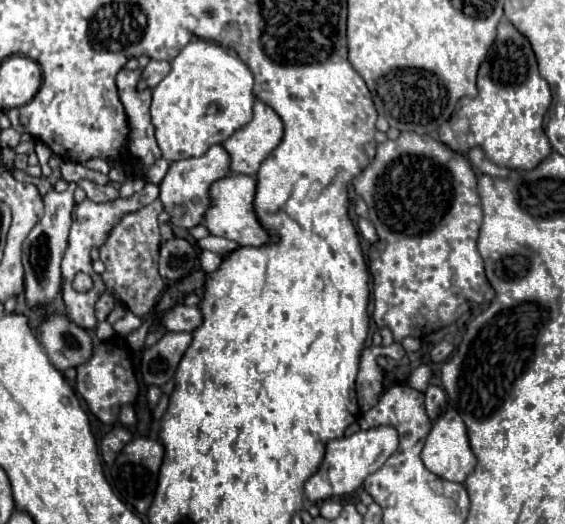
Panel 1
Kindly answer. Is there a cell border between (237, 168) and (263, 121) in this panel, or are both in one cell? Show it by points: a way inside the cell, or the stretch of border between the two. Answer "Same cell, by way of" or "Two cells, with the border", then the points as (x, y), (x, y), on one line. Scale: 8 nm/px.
Same cell, by way of (237, 153)

